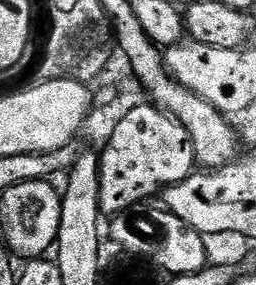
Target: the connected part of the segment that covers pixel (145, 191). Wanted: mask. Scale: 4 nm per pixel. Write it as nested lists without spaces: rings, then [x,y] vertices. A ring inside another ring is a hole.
[[[152,105],[137,107],[118,120],[115,133],[103,143],[105,152],[100,152],[101,185],[99,201],[106,216],[117,217],[129,213],[132,207],[140,205],[153,194],[164,192],[166,187],[181,183],[188,175],[194,174],[197,154],[193,151],[193,142],[189,131],[177,119]]]

